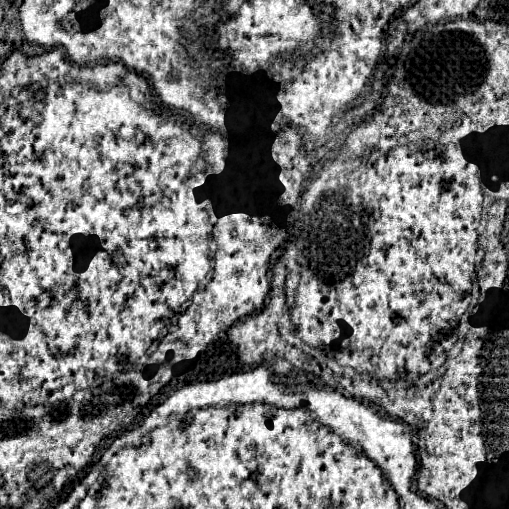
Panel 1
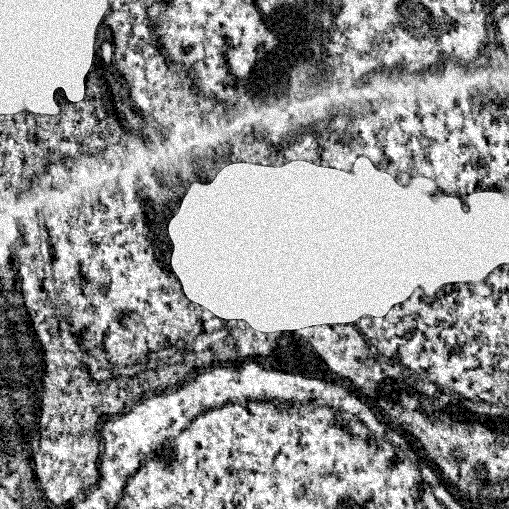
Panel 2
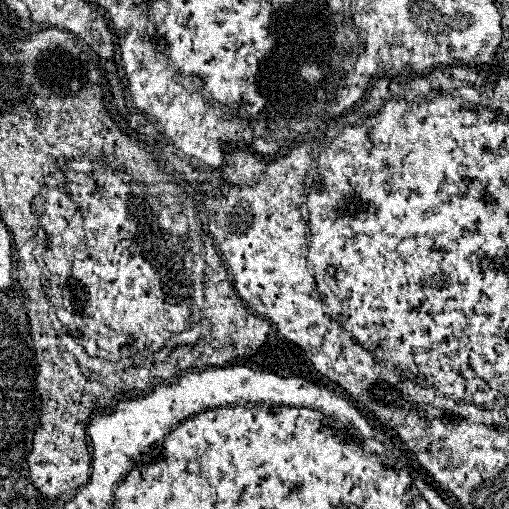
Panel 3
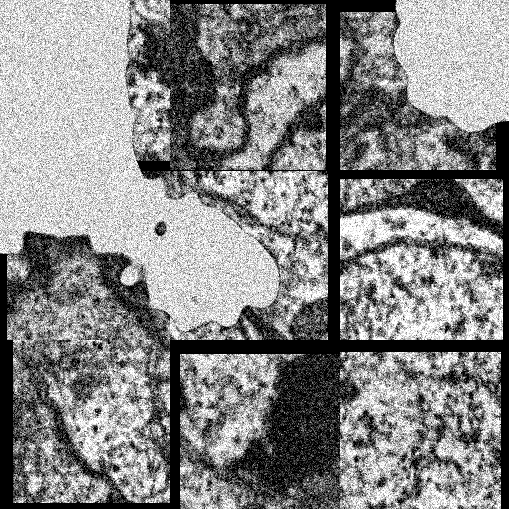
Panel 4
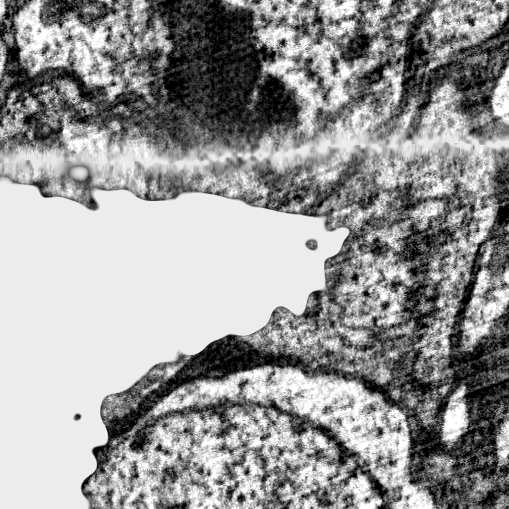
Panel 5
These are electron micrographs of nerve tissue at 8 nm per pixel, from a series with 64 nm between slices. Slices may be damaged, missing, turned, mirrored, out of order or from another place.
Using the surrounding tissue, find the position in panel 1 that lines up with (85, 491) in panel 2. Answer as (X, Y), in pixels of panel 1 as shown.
(433, 494)

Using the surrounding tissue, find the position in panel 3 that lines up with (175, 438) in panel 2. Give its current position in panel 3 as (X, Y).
(165, 441)

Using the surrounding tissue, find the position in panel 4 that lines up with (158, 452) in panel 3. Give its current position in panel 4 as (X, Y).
(314, 116)

